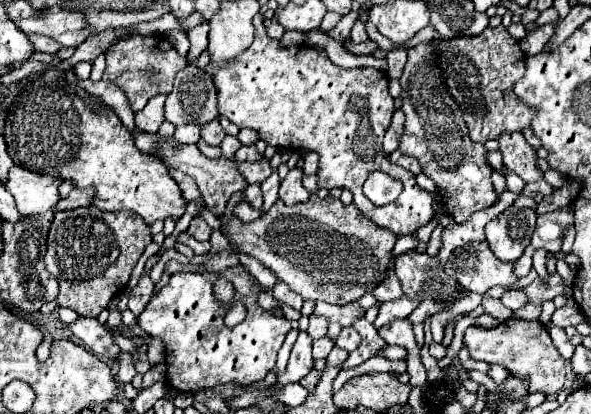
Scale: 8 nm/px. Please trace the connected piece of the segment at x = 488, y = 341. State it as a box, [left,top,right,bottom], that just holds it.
[463,318,565,396]

